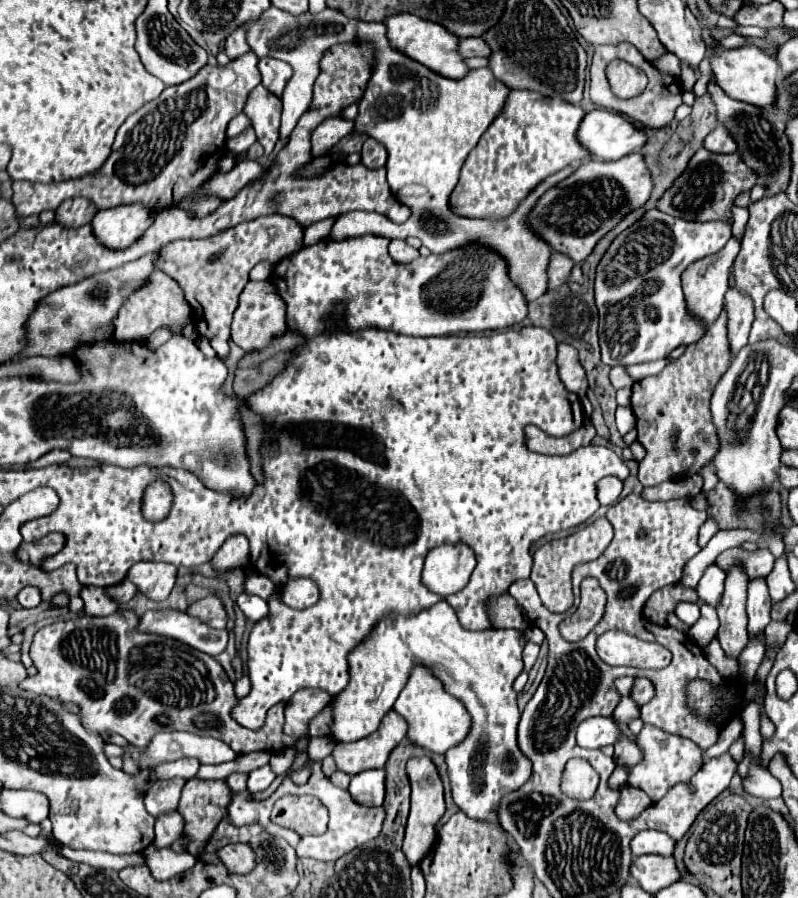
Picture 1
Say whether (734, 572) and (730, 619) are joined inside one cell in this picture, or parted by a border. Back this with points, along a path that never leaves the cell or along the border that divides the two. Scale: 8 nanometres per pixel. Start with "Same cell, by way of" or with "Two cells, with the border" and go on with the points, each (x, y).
Same cell, by way of (732, 609)

